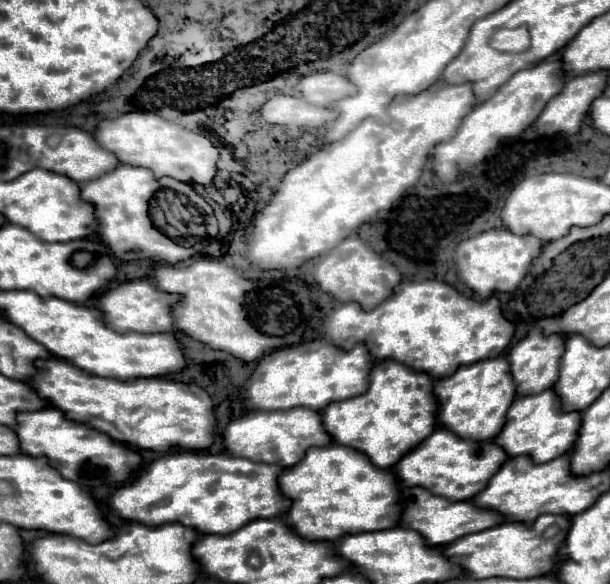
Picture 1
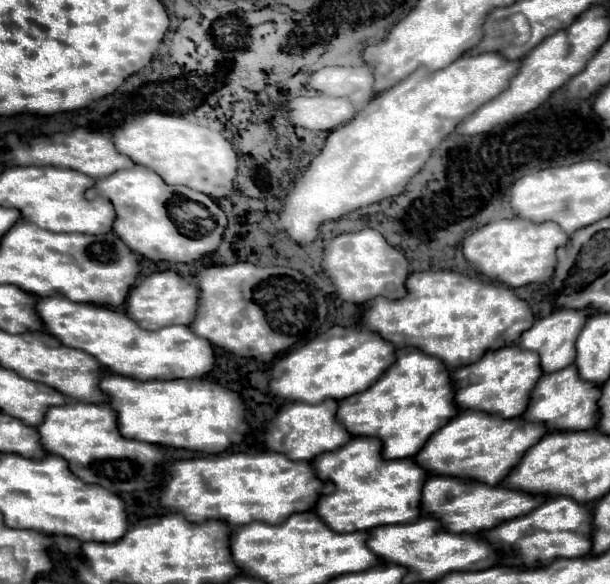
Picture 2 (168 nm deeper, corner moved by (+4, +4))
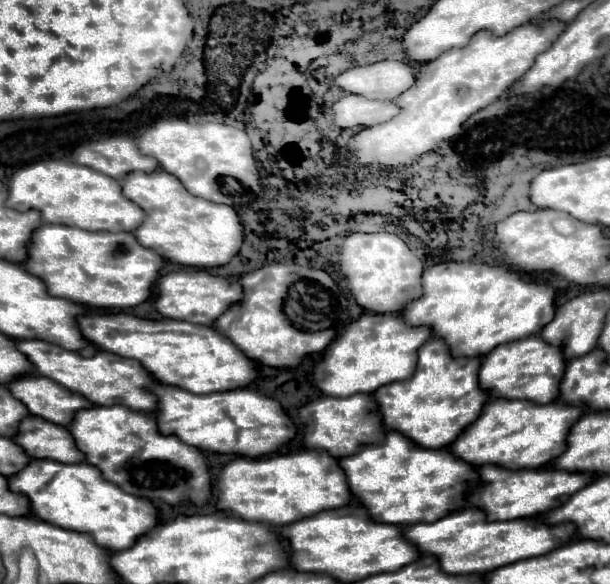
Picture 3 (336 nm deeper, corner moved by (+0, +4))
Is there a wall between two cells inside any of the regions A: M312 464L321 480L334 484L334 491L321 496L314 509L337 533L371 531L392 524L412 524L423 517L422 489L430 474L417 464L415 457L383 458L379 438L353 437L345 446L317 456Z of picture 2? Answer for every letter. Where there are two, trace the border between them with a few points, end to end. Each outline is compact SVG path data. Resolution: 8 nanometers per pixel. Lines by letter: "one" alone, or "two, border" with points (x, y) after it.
A: one

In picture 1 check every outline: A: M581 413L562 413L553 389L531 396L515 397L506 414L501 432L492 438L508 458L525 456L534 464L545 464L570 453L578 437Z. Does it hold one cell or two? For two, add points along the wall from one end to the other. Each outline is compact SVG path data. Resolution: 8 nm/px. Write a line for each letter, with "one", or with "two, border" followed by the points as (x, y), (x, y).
A: one

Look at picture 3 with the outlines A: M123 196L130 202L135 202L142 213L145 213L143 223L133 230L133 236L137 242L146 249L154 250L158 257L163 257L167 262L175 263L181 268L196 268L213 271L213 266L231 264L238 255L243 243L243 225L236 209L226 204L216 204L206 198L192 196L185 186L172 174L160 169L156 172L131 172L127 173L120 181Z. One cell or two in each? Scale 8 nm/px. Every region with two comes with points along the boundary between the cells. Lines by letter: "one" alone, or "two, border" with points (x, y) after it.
A: one

